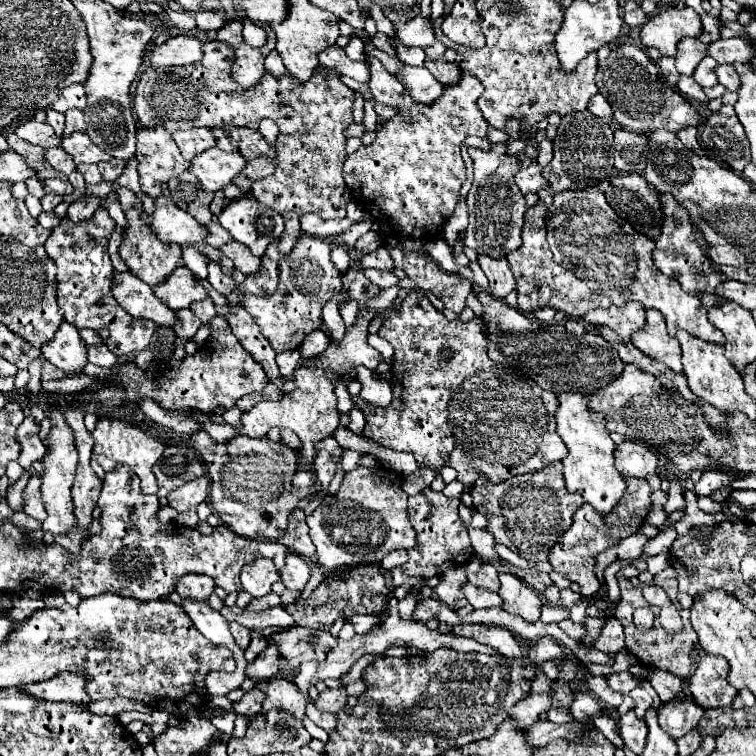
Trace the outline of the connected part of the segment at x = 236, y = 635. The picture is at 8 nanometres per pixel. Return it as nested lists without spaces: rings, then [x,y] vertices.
[[[231,623],[231,633],[233,633],[233,639],[235,643],[241,647],[241,649],[247,649],[249,645],[249,639],[251,639],[251,631],[239,623]]]

